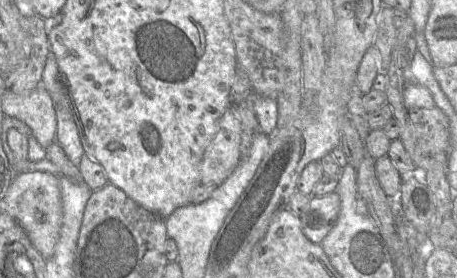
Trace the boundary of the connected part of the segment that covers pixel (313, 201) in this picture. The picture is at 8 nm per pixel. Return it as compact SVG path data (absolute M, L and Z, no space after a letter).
M336 192L311 196L307 211L300 217L303 234L311 242L320 244L334 227L340 209L341 200Z

